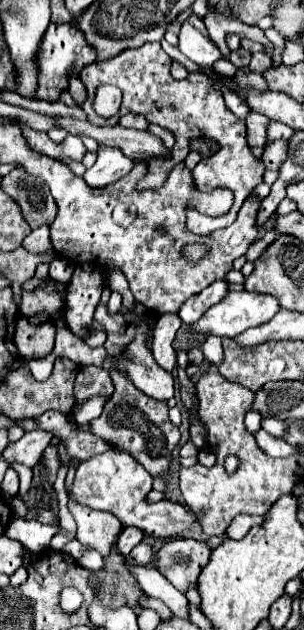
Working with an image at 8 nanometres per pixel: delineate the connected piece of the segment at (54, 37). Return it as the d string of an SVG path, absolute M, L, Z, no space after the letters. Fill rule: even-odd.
M51 24L43 36L43 44L39 50L39 90L37 98L39 100L59 100L59 92L67 88L67 74L69 68L73 66L75 72L79 74L83 66L95 62L95 52L93 48L85 42L81 30L75 24Z

